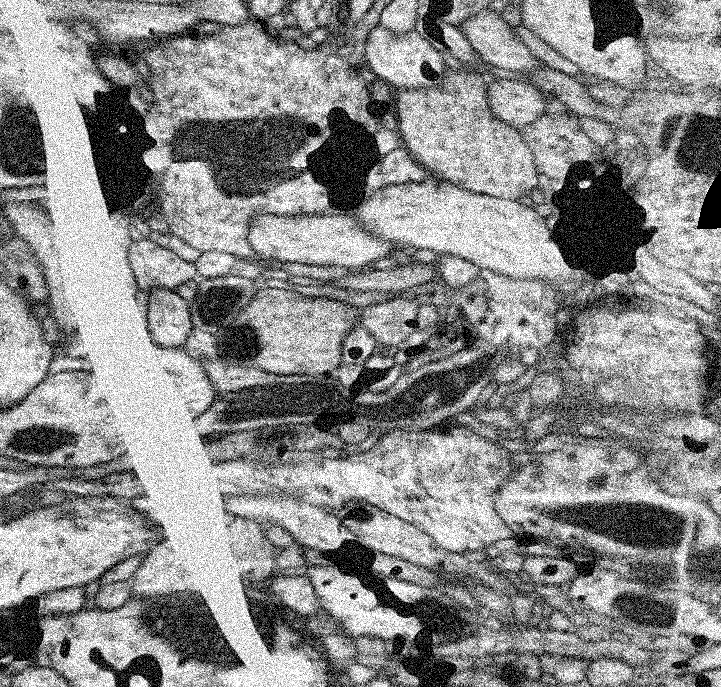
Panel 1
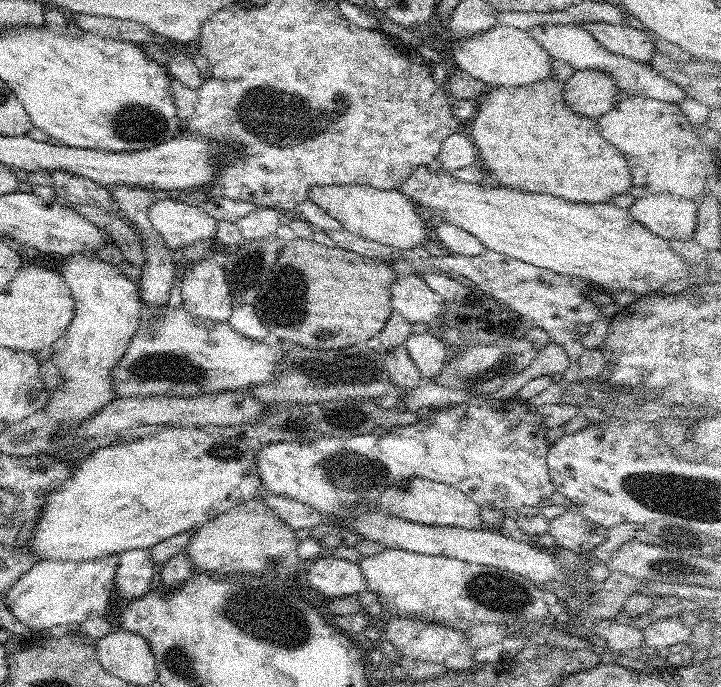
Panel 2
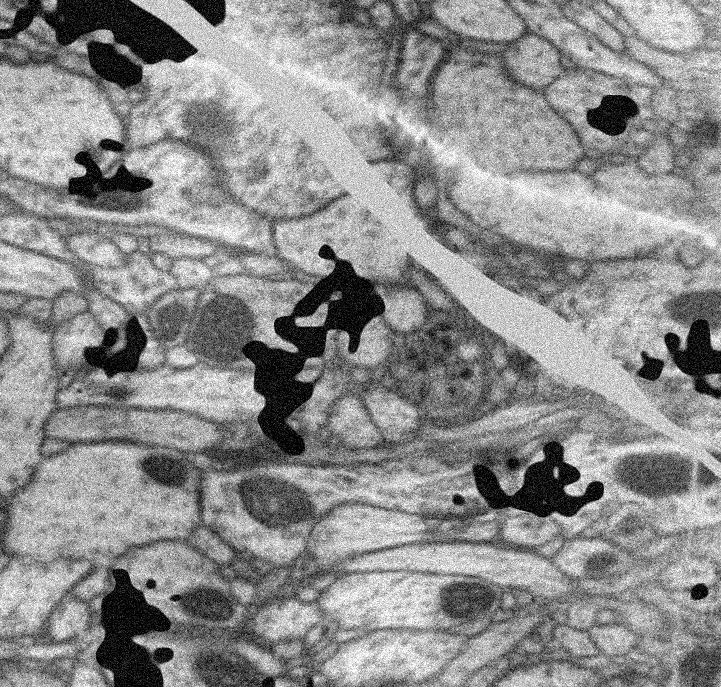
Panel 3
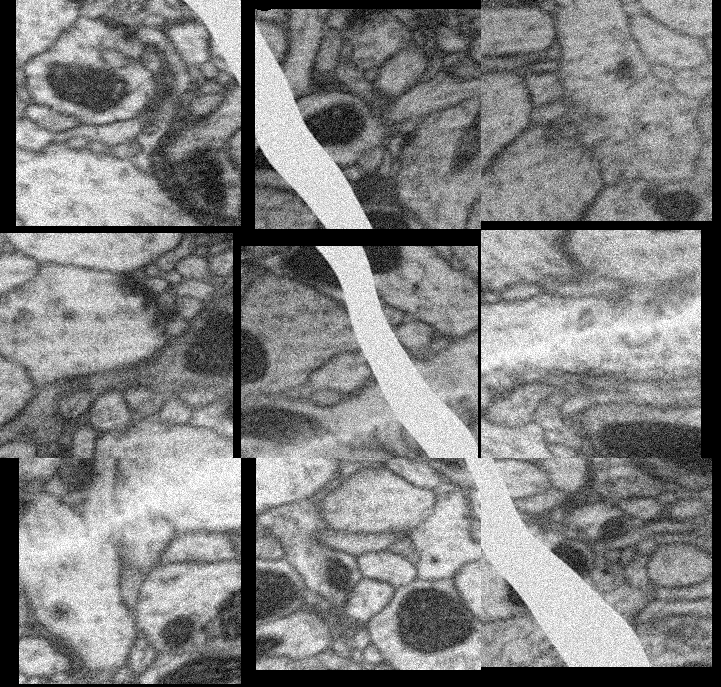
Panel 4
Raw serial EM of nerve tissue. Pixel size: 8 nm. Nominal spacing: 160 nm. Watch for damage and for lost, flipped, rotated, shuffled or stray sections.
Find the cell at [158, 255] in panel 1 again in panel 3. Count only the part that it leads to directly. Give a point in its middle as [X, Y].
[93, 250]

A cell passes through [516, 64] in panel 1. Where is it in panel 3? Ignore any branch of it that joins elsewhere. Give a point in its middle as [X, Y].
[582, 15]

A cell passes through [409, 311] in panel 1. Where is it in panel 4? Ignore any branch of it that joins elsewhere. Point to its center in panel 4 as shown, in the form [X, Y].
[343, 374]

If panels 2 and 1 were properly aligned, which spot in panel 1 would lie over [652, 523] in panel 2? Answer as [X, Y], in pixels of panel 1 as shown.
[611, 555]

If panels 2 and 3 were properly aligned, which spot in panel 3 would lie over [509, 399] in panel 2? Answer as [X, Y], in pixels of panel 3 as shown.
[478, 429]

